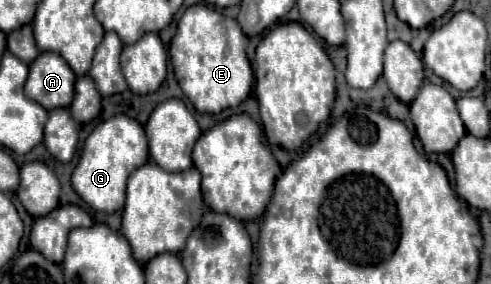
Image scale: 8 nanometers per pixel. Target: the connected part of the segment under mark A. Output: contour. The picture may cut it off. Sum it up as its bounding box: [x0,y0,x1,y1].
[24,53,74,111]

